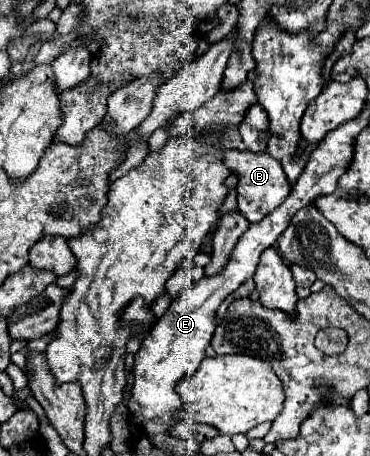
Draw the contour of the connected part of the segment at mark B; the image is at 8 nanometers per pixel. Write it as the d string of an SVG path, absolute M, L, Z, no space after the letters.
M225 150L223 162L233 174L239 176L237 184L237 206L247 216L249 222L259 222L263 216L267 216L271 210L275 210L291 192L291 184L287 182L287 176L281 168L281 162L271 158L267 152L251 152L251 150Z

